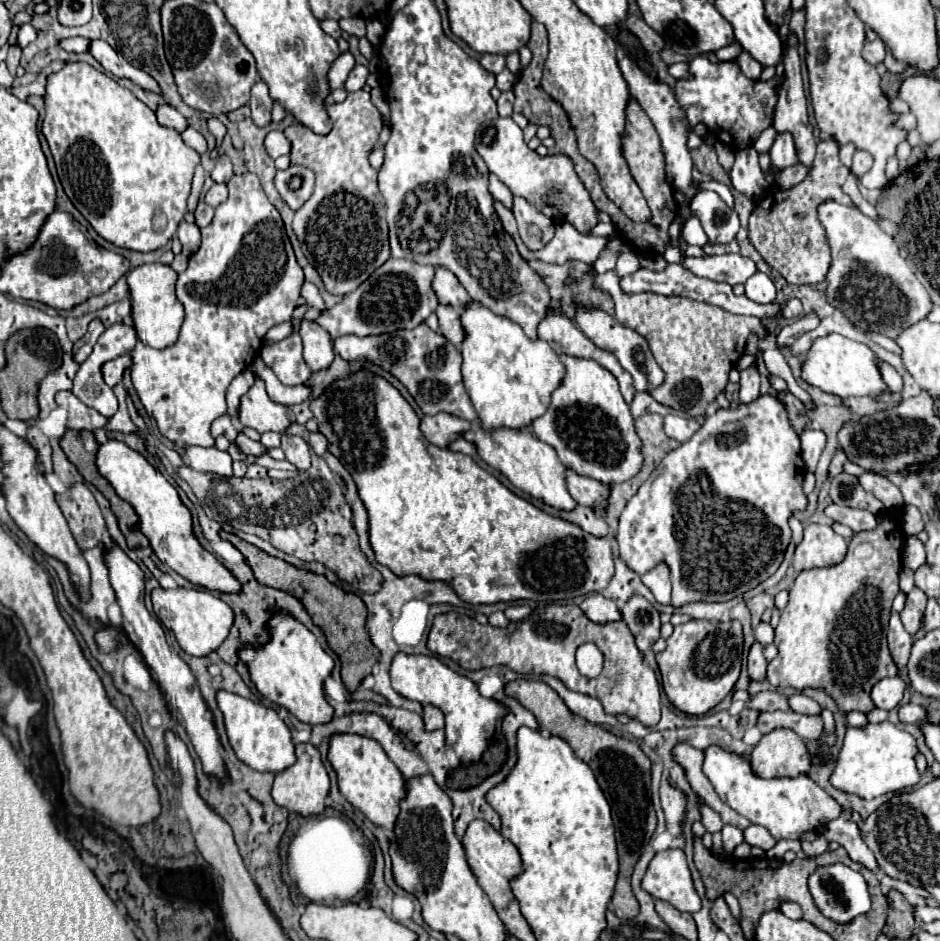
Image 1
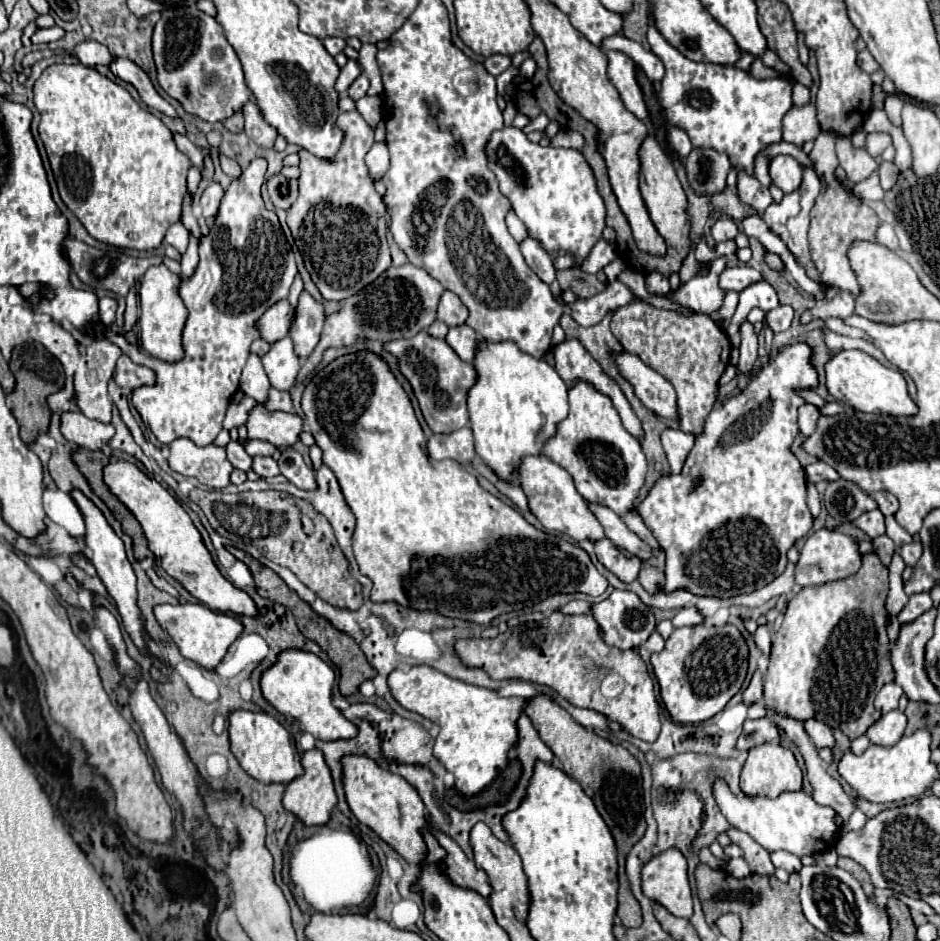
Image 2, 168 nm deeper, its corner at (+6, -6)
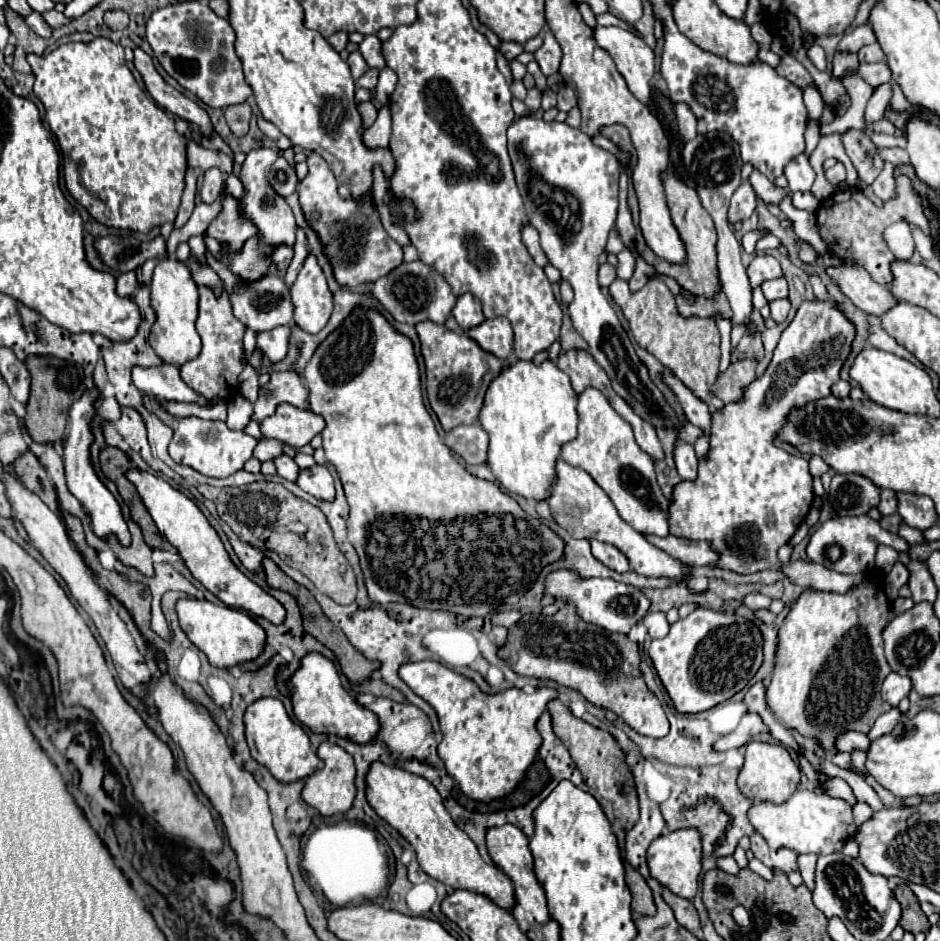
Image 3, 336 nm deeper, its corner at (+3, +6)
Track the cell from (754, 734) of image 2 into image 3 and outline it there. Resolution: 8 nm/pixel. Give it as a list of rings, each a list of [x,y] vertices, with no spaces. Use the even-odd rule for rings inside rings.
[[[745,713],[739,727],[721,737],[717,743],[715,743],[715,751],[729,751],[729,749],[737,749],[737,747],[743,747],[747,745],[755,735],[763,733],[765,731],[765,723],[761,721],[761,717],[757,713]]]

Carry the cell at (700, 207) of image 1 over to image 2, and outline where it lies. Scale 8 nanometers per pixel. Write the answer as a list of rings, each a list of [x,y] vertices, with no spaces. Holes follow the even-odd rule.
[[[718,219],[712,227],[712,237],[716,241],[726,241],[726,239],[734,239],[738,235],[738,225],[734,223],[734,219]]]

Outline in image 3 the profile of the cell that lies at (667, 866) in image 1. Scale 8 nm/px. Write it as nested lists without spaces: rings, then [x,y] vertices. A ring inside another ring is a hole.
[[[677,829],[657,837],[647,851],[647,865],[653,879],[663,887],[671,889],[675,895],[691,901],[697,893],[697,879],[701,873],[701,835],[697,829]]]

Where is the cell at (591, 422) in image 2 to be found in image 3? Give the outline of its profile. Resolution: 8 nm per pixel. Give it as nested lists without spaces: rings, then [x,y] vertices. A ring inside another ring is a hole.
[[[585,389],[579,393],[579,405],[577,405],[577,415],[579,415],[579,429],[577,437],[561,447],[561,457],[575,467],[585,469],[593,481],[609,495],[613,505],[617,507],[621,519],[627,519],[627,523],[639,531],[639,533],[669,533],[667,531],[667,509],[669,509],[669,499],[661,493],[657,481],[655,481],[655,469],[653,469],[653,459],[637,445],[633,437],[633,429],[629,429],[629,423],[609,405],[607,397],[599,389]]]

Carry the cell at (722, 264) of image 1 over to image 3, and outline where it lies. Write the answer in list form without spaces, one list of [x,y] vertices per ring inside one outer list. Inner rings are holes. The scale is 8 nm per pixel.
[[[757,255],[751,265],[747,267],[747,277],[751,281],[753,287],[761,285],[763,281],[767,279],[777,279],[781,277],[781,267],[779,267],[779,261],[773,259],[771,255]]]

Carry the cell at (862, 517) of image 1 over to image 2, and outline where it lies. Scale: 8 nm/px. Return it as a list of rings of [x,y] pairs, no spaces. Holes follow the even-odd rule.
[[[874,509],[870,513],[864,513],[862,517],[858,517],[858,521],[854,521],[856,527],[864,529],[872,539],[876,539],[878,535],[884,535],[884,515],[880,513],[880,509]]]

